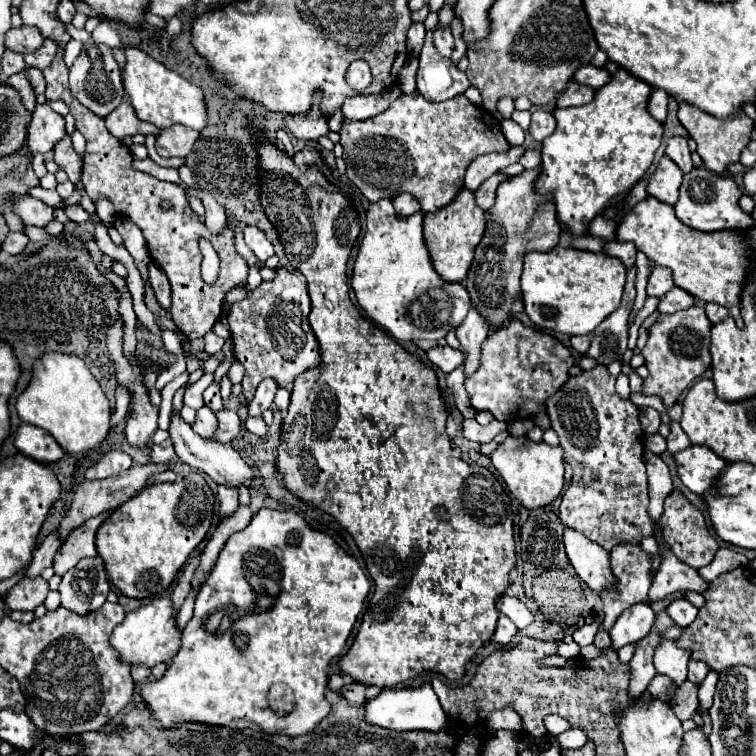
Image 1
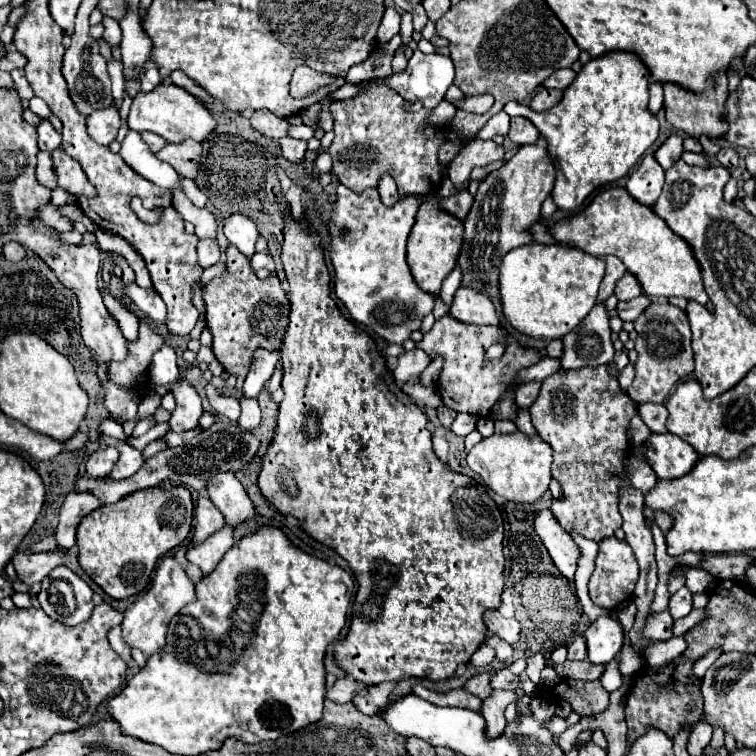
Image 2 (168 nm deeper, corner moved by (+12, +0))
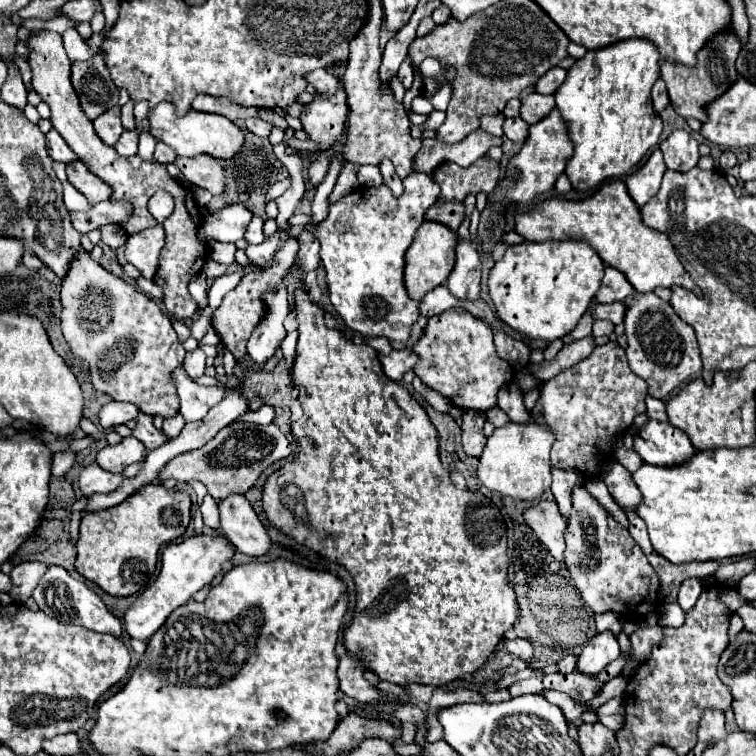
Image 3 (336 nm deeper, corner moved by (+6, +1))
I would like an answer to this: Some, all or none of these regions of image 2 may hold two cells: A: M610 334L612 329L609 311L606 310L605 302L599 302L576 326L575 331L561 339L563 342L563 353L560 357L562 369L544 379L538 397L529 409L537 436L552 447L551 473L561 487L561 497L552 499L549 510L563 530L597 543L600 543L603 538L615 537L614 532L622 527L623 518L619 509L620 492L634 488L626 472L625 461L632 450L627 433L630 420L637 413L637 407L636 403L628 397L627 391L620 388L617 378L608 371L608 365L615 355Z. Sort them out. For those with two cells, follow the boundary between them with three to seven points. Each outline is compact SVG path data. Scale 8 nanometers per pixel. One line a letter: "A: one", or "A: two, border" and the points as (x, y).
A: two, border (607, 365), (584, 367), (562, 369)

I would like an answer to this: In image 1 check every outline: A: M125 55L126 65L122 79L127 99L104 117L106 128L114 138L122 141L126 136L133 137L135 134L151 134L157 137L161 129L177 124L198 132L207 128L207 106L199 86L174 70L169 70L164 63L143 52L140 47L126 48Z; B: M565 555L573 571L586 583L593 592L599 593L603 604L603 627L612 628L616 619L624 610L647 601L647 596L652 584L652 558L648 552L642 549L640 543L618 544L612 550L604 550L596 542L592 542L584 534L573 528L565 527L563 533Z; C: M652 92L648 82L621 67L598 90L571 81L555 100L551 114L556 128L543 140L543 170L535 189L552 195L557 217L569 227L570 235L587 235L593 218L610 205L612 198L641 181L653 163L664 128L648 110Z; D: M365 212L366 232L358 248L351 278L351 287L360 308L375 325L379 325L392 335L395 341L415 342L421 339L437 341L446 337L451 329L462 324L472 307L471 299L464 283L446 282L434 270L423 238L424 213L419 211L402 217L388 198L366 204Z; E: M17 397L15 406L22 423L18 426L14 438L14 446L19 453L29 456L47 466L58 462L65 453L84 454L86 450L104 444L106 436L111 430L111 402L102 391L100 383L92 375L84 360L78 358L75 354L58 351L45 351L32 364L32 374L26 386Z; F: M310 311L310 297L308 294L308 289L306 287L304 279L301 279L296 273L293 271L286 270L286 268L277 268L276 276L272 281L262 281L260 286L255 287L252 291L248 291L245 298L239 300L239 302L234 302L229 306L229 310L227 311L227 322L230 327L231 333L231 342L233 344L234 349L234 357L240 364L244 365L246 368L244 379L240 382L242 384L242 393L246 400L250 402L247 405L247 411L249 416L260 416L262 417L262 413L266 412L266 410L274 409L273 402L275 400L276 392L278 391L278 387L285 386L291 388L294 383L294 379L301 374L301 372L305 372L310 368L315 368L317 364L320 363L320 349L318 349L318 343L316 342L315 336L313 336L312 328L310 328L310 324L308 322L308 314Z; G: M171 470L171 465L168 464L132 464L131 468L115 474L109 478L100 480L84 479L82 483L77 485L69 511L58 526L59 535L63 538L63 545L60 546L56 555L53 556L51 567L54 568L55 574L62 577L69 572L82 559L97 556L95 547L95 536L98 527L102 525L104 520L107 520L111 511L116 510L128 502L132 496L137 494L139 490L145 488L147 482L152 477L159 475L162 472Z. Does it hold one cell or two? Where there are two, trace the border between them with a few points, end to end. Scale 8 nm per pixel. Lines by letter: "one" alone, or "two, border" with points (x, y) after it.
A: two, border (127, 99), (135, 113), (144, 122), (151, 123), (160, 129)
B: two, border (609, 551), (608, 562), (613, 582), (611, 586), (602, 588), (598, 592)
C: two, border (594, 91), (593, 97), (587, 103), (555, 108)
D: one
E: two, border (22, 422), (35, 424), (48, 431), (64, 453)
F: two, border (279, 386), (271, 376), (265, 376), (256, 386), (251, 401)
G: two, border (110, 512), (103, 512), (86, 519), (75, 527), (64, 540)

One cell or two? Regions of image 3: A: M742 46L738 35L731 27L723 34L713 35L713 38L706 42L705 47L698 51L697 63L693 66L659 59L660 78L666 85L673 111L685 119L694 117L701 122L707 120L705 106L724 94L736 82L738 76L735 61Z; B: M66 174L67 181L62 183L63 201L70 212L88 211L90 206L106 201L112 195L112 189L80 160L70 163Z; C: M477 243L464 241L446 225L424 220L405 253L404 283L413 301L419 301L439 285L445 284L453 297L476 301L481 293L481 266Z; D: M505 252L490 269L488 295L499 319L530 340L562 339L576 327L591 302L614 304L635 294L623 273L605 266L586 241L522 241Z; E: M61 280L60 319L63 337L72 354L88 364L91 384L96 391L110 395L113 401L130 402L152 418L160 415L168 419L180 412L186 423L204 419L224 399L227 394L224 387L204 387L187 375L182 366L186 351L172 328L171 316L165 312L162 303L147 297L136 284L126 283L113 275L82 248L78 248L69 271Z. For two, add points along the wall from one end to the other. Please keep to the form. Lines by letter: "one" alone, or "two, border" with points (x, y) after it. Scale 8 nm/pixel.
A: one
B: two, border (67, 181), (80, 193), (91, 205)
C: two, border (457, 236), (454, 250), (455, 262), (447, 275), (445, 283)
D: two, border (605, 266), (599, 286), (593, 296), (593, 301)
E: two, border (181, 366), (178, 366), (172, 374), (179, 411)

